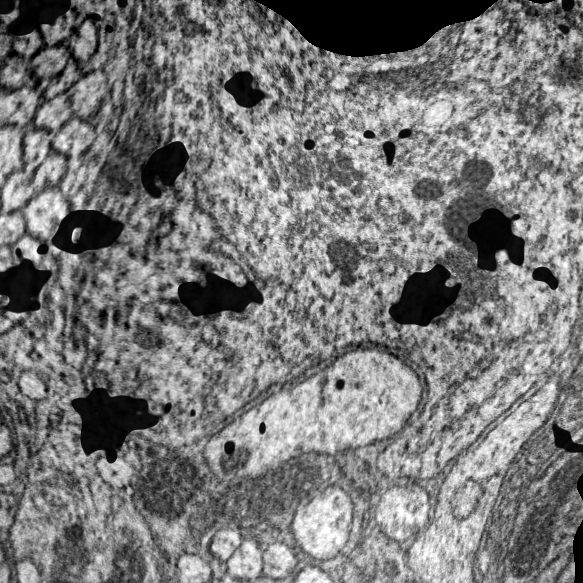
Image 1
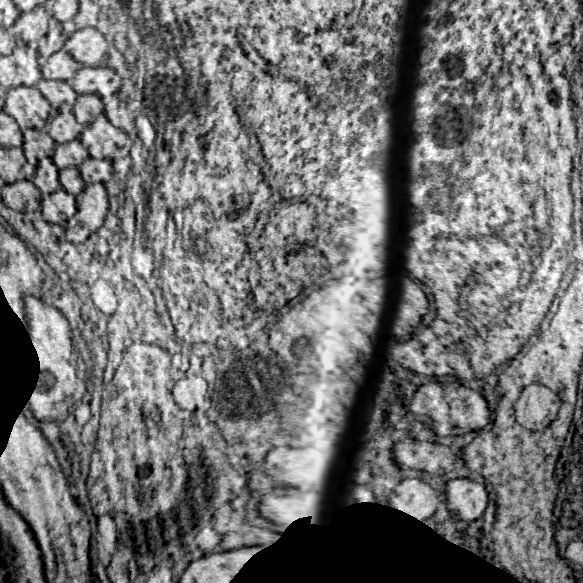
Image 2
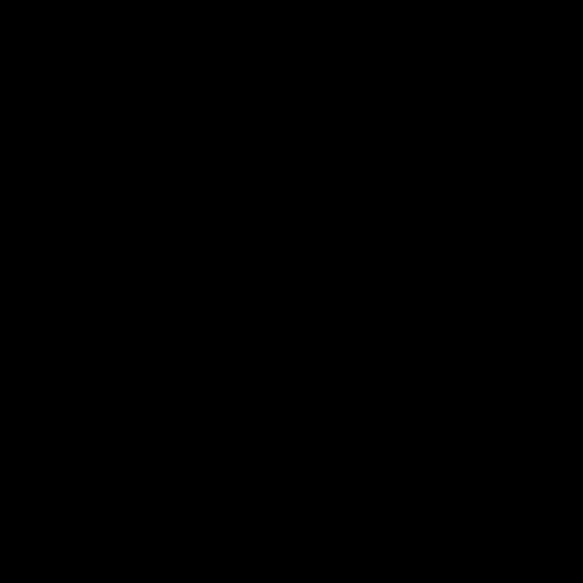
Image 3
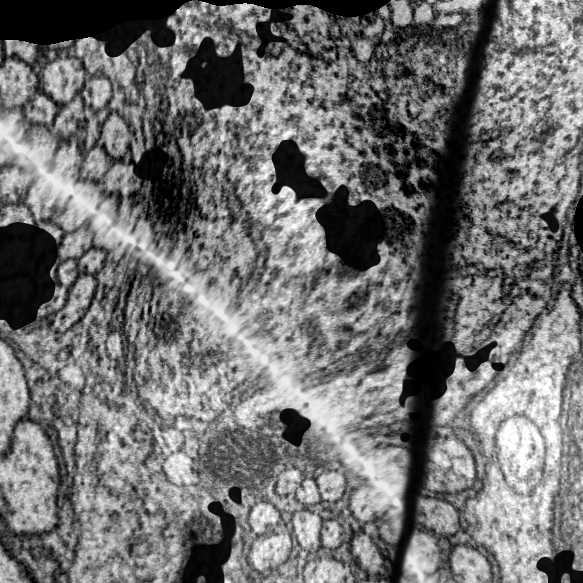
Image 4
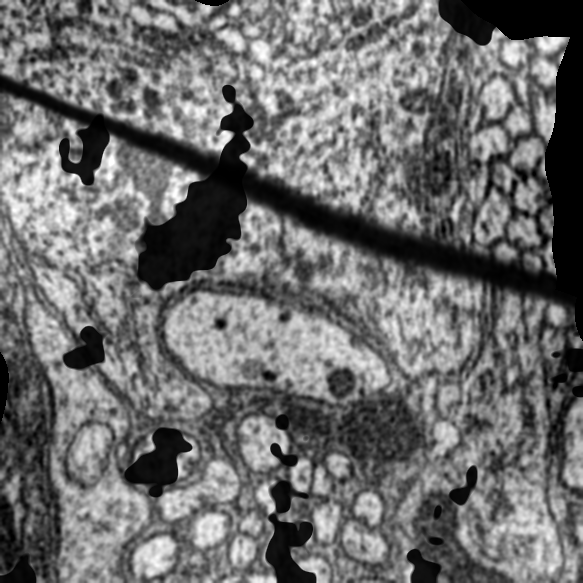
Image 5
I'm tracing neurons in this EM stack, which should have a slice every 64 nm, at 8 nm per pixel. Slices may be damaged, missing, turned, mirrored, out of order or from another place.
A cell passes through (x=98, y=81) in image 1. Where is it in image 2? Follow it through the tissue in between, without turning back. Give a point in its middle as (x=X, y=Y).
(x=86, y=46)

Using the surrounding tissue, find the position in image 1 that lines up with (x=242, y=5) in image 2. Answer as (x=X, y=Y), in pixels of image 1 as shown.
(x=216, y=61)

